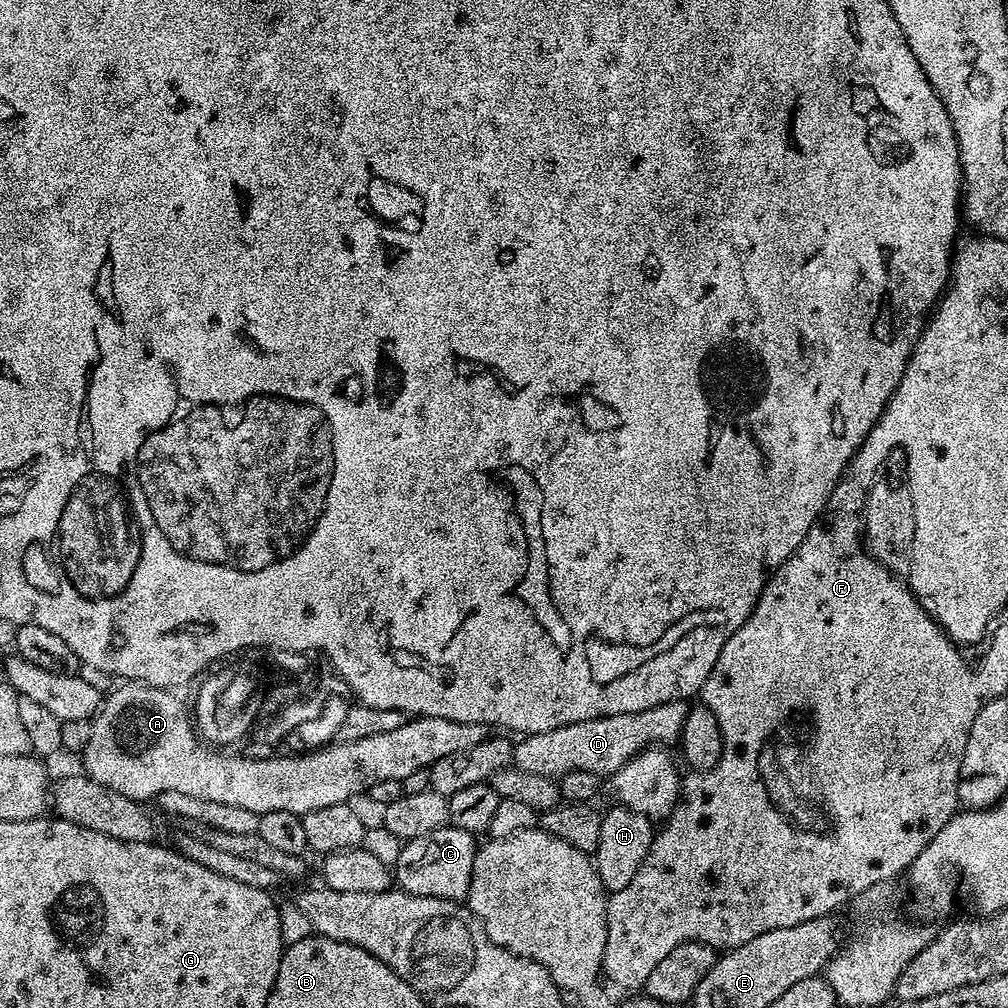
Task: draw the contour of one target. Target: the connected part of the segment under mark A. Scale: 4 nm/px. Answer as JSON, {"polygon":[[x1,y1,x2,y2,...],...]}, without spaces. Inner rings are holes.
{"polygon":[[124,682,119,686,113,687,103,697,99,712,90,721,90,740,86,742,82,753,83,771,94,782,141,802,151,801,166,790,178,790,182,794,191,794,194,798,206,798,206,802,227,802,230,806,243,806,246,810,258,813,290,810,303,814,322,806,347,804,353,799,351,796,356,796,359,792,360,795,367,793,374,782,403,782,410,774,431,768,434,762,438,762,438,758,470,750,490,735,489,729,478,722,454,722,450,718,417,716,387,734,374,734,374,738,362,738,353,744,332,742,329,743,329,748,320,748,317,752,309,751,284,760,276,759,265,763,261,760,248,760,244,755,216,759,216,756,204,756,204,752,192,744,192,736,188,736,188,727,184,717,180,716,179,709,176,709,176,700,172,696,164,695,164,692,152,692,149,684]]}

